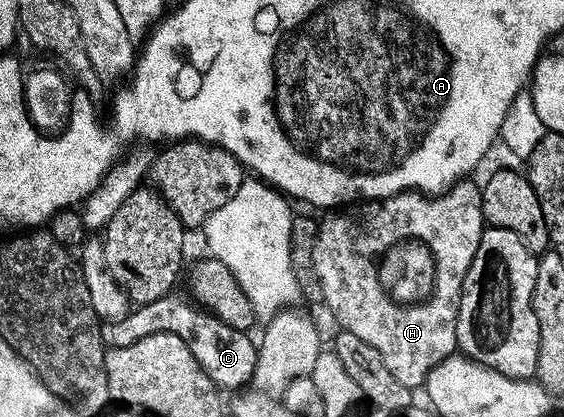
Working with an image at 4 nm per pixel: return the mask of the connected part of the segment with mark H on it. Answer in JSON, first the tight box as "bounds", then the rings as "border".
{"bounds":[314,181,487,389],"border":[[[458,181],[448,191],[434,196],[420,191],[400,191],[398,195],[392,195],[386,199],[358,201],[326,214],[329,216],[325,220],[322,218],[319,223],[318,237],[314,247],[315,273],[318,274],[319,282],[323,285],[323,297],[327,301],[327,307],[333,310],[334,317],[341,322],[340,330],[355,333],[355,337],[360,337],[363,341],[367,341],[367,345],[379,349],[379,357],[383,357],[383,362],[387,365],[387,369],[391,369],[391,374],[403,385],[414,389],[424,388],[425,379],[431,373],[431,369],[439,365],[439,361],[443,361],[448,355],[458,350],[457,314],[463,281],[467,277],[467,269],[471,269],[471,261],[479,249],[481,234],[487,226],[481,208],[482,188],[477,183],[475,185],[469,182]]]}

